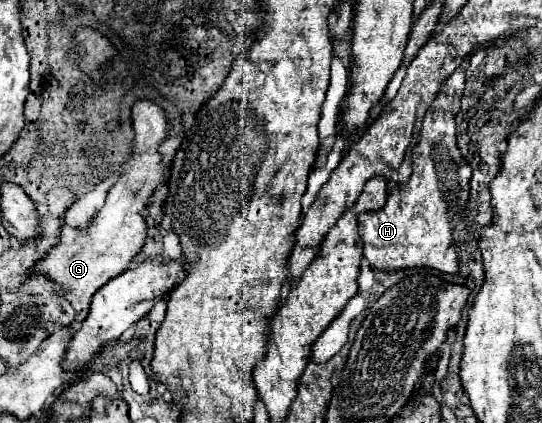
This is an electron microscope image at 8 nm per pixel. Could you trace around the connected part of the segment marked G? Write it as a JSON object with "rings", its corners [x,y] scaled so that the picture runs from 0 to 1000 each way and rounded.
{"rings":[[[255,239],[244,258],[244,281],[251,314],[247,366],[225,390],[229,404],[218,414],[214,437],[203,447],[196,485],[181,499],[173,527],[159,546],[140,546],[118,532],[107,579],[96,584],[92,598],[77,617],[70,617],[55,645],[55,655],[81,650],[111,678],[107,688],[140,730],[137,764],[159,754],[170,697],[185,678],[192,678],[207,655],[229,645],[232,626],[262,589],[269,570],[269,522],[258,499],[269,494],[284,447],[306,433],[306,400],[299,395],[299,366],[292,362],[292,348],[314,305],[303,262],[280,239]]]}

